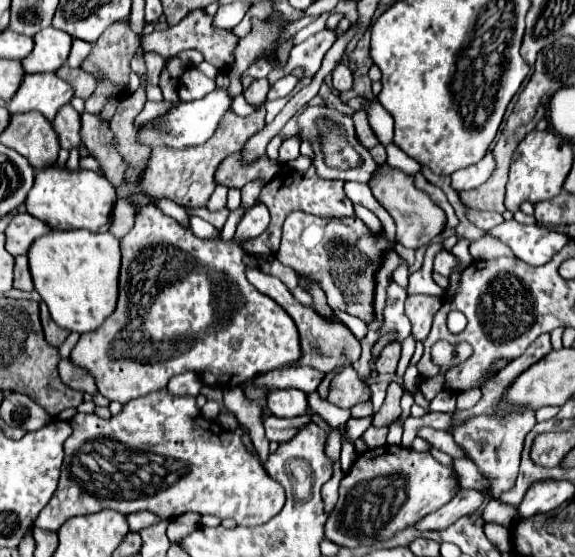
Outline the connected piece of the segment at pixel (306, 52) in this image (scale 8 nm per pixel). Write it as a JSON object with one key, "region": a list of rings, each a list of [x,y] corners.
{"region":[[[323,29],[315,35],[311,35],[309,39],[305,39],[303,43],[295,45],[291,49],[291,55],[289,55],[289,61],[287,61],[287,67],[283,71],[275,69],[269,73],[269,81],[275,83],[279,77],[291,73],[295,67],[303,67],[305,69],[305,77],[311,77],[313,71],[319,69],[321,61],[323,61],[323,53],[333,45],[333,41],[337,39],[337,35],[329,29]]]}

